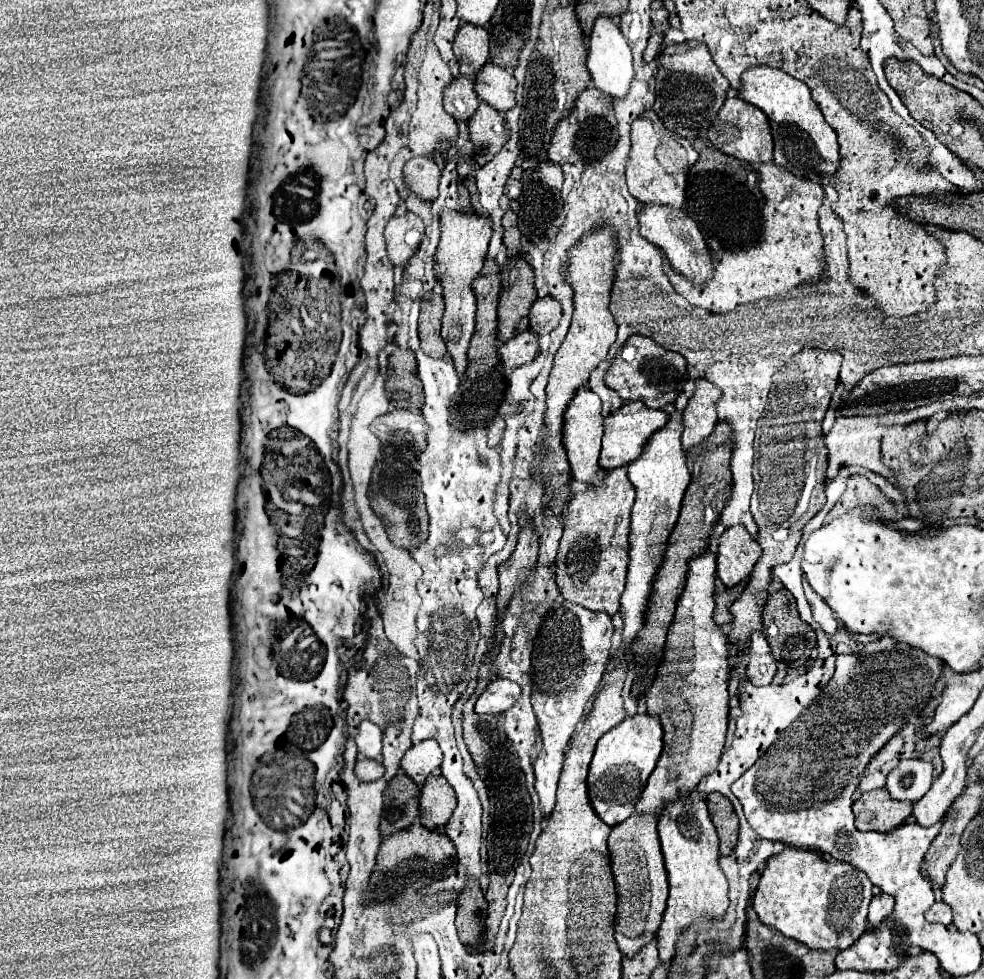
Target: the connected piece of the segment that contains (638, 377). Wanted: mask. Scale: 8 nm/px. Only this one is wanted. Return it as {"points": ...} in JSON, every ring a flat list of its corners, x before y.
{"points":[[630,336,624,344,624,348,616,354,614,364,606,372,606,386,616,390,622,400,632,402,640,400,648,408,668,408,676,402,680,392,684,390,684,384,688,382,688,362,662,346,658,346,652,338,646,336]]}

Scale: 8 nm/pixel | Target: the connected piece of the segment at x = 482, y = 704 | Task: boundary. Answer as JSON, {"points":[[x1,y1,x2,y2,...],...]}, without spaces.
{"points":[[494,678,488,688,482,692,482,696,476,702,476,712,478,714,500,714,512,708,516,700,520,698,522,688,508,680,508,678]]}

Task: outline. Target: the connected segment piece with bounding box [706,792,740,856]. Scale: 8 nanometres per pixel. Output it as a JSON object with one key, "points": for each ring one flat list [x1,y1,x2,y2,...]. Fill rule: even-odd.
{"points":[[718,792,708,794,706,798,708,804,708,812,710,818,718,830,718,838,720,838,720,854,728,856,732,854,732,850,738,844,738,816,730,804,730,800]]}

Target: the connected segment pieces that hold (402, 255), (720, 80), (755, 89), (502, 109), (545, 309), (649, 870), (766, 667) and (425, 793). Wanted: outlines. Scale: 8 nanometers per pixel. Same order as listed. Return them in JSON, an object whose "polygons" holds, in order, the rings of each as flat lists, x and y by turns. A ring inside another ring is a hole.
{"polygons":[[[408,212,404,216,394,216,388,222,384,236,386,236,390,262,394,266,406,268,408,260,416,254,420,240,424,238,424,224,412,212]],[[690,40,690,42,682,42,682,44,674,44,674,46,666,46,658,58,660,66,656,68,656,104,654,104,654,112,660,116,660,120,664,122,664,126,672,132,676,132,682,138,688,140,696,140,698,136,706,136,706,130,710,128,710,122,716,120,720,108,724,106,726,94,730,90,728,80,720,74,718,66,714,64,706,44]],[[756,66,742,74,740,98,766,112,774,136,774,164,788,168,794,176,814,178,814,174,836,174,840,168,840,146,836,130,824,120,820,106,812,100,804,82,786,76,770,66]],[[490,62,476,76,474,90,482,102,490,104,500,114,506,114,516,106,516,78,512,72]],[[544,296,544,298,536,300,532,306,530,328,532,328,532,332,544,336,556,328,556,324,560,322,560,316,562,316,560,302,556,302,556,298,552,298,552,296]],[[634,814,628,820,624,820,624,824,612,828,608,838,610,862,612,862,616,894,618,894,614,936,620,952,626,958,636,956,640,948,644,948,646,944,650,944,650,940,656,938,666,908,668,880,666,880,666,868,664,868,656,822,658,822,656,816]],[[752,654,746,664,746,676,754,686,764,686,772,682,776,674,776,658,772,654]],[[442,774,426,778,420,794,420,818,426,828,444,828,456,808,456,796]]]}

